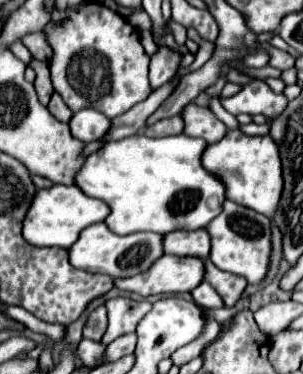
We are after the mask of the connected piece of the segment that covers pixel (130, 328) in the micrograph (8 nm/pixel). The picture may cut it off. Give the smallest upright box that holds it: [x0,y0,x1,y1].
[99,298,151,344]

